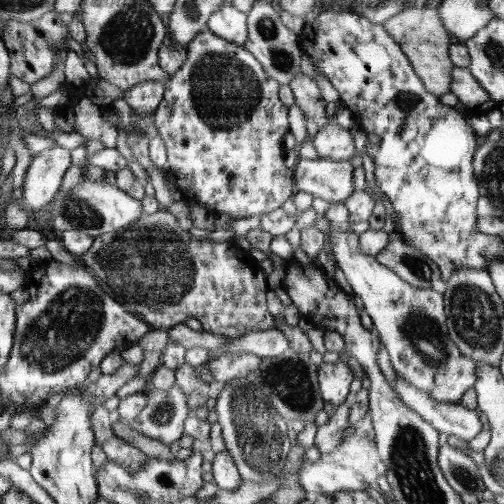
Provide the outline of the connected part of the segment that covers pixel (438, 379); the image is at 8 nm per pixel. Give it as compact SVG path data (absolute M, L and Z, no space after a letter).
M344 202L330 204L324 217L330 223L330 233L327 235L331 238L331 244L334 245L333 254L337 262L336 266L342 270L348 284L354 291L354 296L372 319L374 331L381 344L384 344L386 350L388 350L397 376L402 377L418 390L427 392L431 398L438 402L459 404L464 393L475 385L477 368L474 360L463 355L448 334L443 295L440 292L435 292L432 288L420 289L405 282L387 266L380 264L376 257L364 254L362 250L359 250L359 236L348 231L352 221L350 221L348 209L344 207Z

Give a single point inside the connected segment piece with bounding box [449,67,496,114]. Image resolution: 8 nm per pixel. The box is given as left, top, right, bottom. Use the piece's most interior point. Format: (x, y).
(471, 94)

